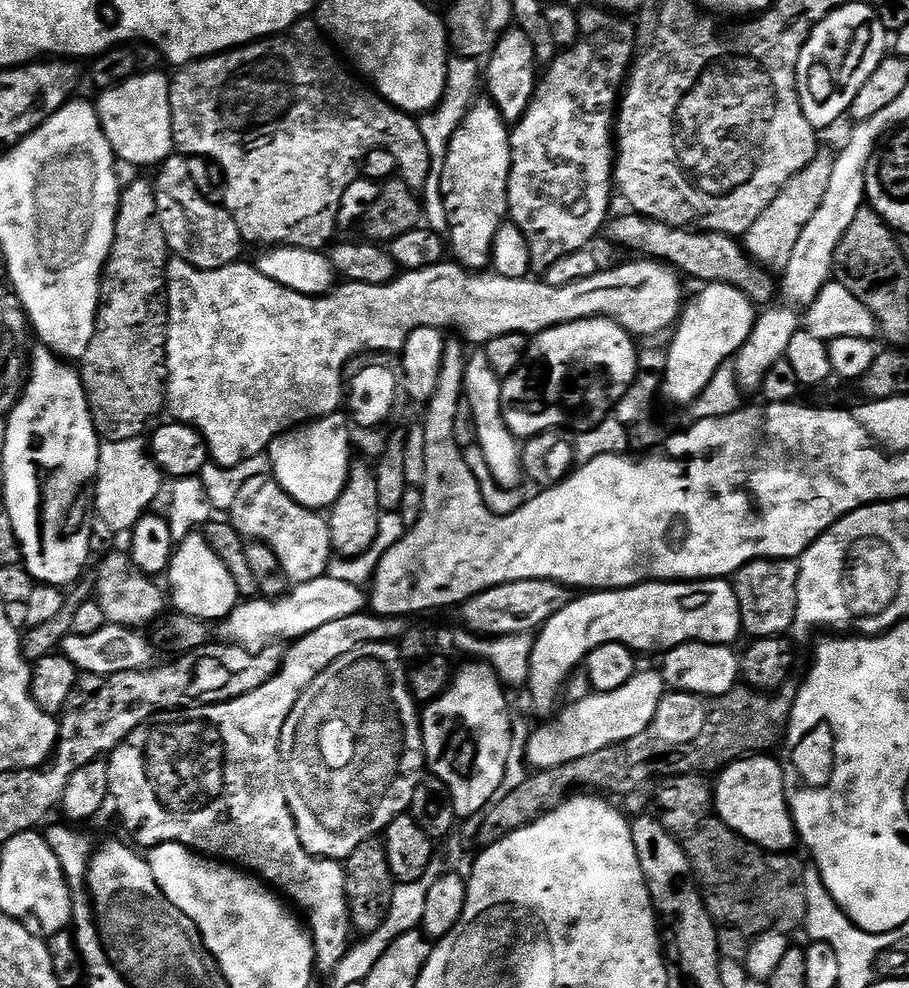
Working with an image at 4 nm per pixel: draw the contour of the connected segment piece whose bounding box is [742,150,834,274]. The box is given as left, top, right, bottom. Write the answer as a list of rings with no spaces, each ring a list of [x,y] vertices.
[[[817,151],[810,166],[806,166],[806,170],[796,174],[786,184],[778,198],[774,198],[774,202],[770,202],[770,206],[762,210],[758,222],[754,222],[754,226],[750,226],[750,230],[744,233],[744,250],[761,268],[776,274],[783,273],[790,262],[790,254],[794,254],[794,246],[798,246],[798,238],[802,238],[802,230],[806,230],[806,222],[814,218],[815,212],[822,206],[822,198],[826,198],[826,189],[830,187],[830,174],[833,171],[833,153]]]

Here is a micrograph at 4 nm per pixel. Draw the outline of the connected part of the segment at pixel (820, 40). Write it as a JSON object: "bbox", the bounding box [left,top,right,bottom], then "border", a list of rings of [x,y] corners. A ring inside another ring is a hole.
{"bbox":[796,2,890,130],"border":[[[846,2],[842,7],[834,9],[816,29],[808,35],[796,71],[796,89],[800,91],[800,101],[806,122],[817,130],[828,128],[839,122],[843,116],[849,115],[854,98],[858,98],[858,90],[866,86],[866,78],[878,70],[890,48],[890,34],[882,26],[878,14],[871,3],[852,4]]]}

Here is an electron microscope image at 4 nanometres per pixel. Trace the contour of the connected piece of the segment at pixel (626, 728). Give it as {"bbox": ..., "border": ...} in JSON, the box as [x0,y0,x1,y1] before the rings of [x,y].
{"bbox":[528,670,665,770],"border":[[[638,670],[622,686],[618,686],[618,690],[593,691],[591,696],[582,698],[582,702],[561,707],[555,718],[541,723],[544,725],[529,738],[528,760],[533,764],[531,767],[536,770],[557,768],[578,758],[586,758],[611,744],[625,744],[654,722],[654,714],[658,714],[658,706],[665,694],[664,677],[659,671]]]}

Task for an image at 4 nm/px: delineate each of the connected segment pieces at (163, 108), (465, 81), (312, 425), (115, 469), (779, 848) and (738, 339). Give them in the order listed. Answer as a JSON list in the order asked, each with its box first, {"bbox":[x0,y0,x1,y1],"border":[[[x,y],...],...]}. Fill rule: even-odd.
[{"bbox":[95,70,173,166],"border":[[[140,70],[128,80],[99,93],[100,100],[95,101],[96,113],[117,161],[125,160],[137,166],[159,166],[173,155],[171,89],[172,76],[169,73],[164,73],[164,70]]]},{"bbox":[420,57,479,235],"border":[[[451,57],[448,66],[448,89],[444,94],[443,100],[437,109],[425,113],[420,119],[422,134],[426,139],[426,144],[431,156],[431,174],[423,194],[422,194],[422,210],[424,213],[425,225],[432,232],[440,235],[447,235],[449,230],[449,215],[446,214],[444,195],[441,190],[441,175],[444,173],[445,156],[448,153],[450,138],[453,137],[454,130],[464,120],[465,114],[472,106],[476,94],[474,94],[478,86],[478,67],[479,61],[472,60],[468,57]]]},{"bbox":[275,411,354,509],"border":[[[343,411],[332,412],[321,420],[309,420],[307,424],[292,428],[276,439],[275,471],[304,472],[302,503],[305,508],[331,509],[332,504],[338,502],[346,486],[348,472],[354,463],[354,447],[351,440],[350,420],[347,415],[344,415]]]},{"bbox":[94,437,166,532],"border":[[[143,437],[105,443],[99,450],[94,481],[94,508],[97,517],[101,517],[116,532],[131,531],[137,521],[149,511],[148,506],[155,502],[164,483],[166,484],[166,478],[153,462],[147,441]]]},{"bbox":[714,754,798,853],"border":[[[748,754],[744,759],[720,769],[714,780],[714,812],[719,823],[737,832],[743,840],[749,840],[767,852],[791,853],[795,849],[792,847],[798,844],[796,823],[792,821],[792,809],[788,806],[788,795],[784,789],[784,765],[779,759],[772,758],[768,754]]]},{"bbox":[662,284,757,404],"border":[[[704,284],[701,289],[693,300],[691,297],[685,303],[671,333],[672,345],[666,348],[668,361],[662,375],[662,396],[672,404],[693,404],[716,371],[725,367],[740,351],[756,324],[757,305],[742,290],[725,284]]]}]

